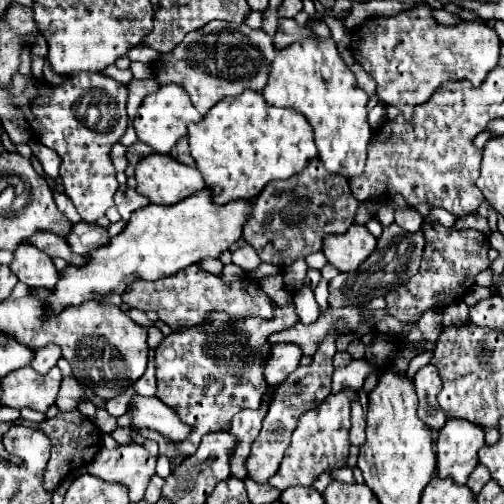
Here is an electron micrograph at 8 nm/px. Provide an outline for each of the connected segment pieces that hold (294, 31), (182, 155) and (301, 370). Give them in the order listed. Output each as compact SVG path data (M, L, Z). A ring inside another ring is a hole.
M280 18L278 20L278 30L272 38L276 50L282 50L286 48L288 44L300 40L300 38L306 38L306 36L312 36L312 32L304 26L298 26L294 20L288 20L288 18Z
M182 138L182 140L170 150L170 156L176 158L178 162L182 162L182 164L196 166L196 162L194 162L194 158L190 156L190 150L188 150L188 138Z
M328 334L328 338L324 338L318 346L318 352L314 354L314 360L310 366L298 366L298 370L294 370L278 388L276 388L276 394L270 402L270 410L264 418L264 426L262 426L262 432L260 436L256 438L256 442L252 444L252 452L248 456L248 476L254 478L256 482L264 484L268 482L270 476L276 474L276 468L280 466L282 458L284 458L284 450L290 442L290 436L296 428L296 422L298 418L316 408L328 394L330 394L330 380L332 380L332 358L336 354L336 336L334 334Z

